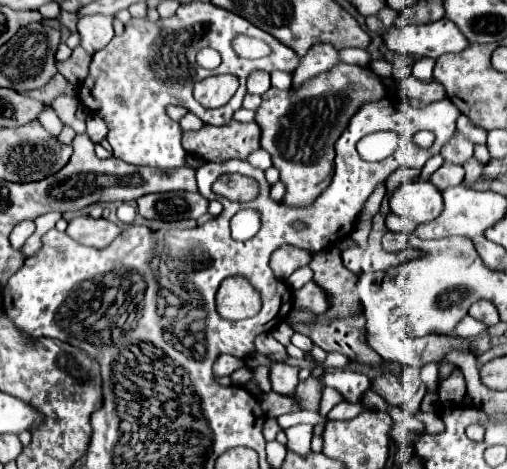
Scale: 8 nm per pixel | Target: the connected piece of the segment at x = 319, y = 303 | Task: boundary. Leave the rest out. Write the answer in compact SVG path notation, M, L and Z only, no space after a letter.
M308 281L302 289L294 291L294 305L308 307L312 313L320 315L330 309L330 295L316 281Z

